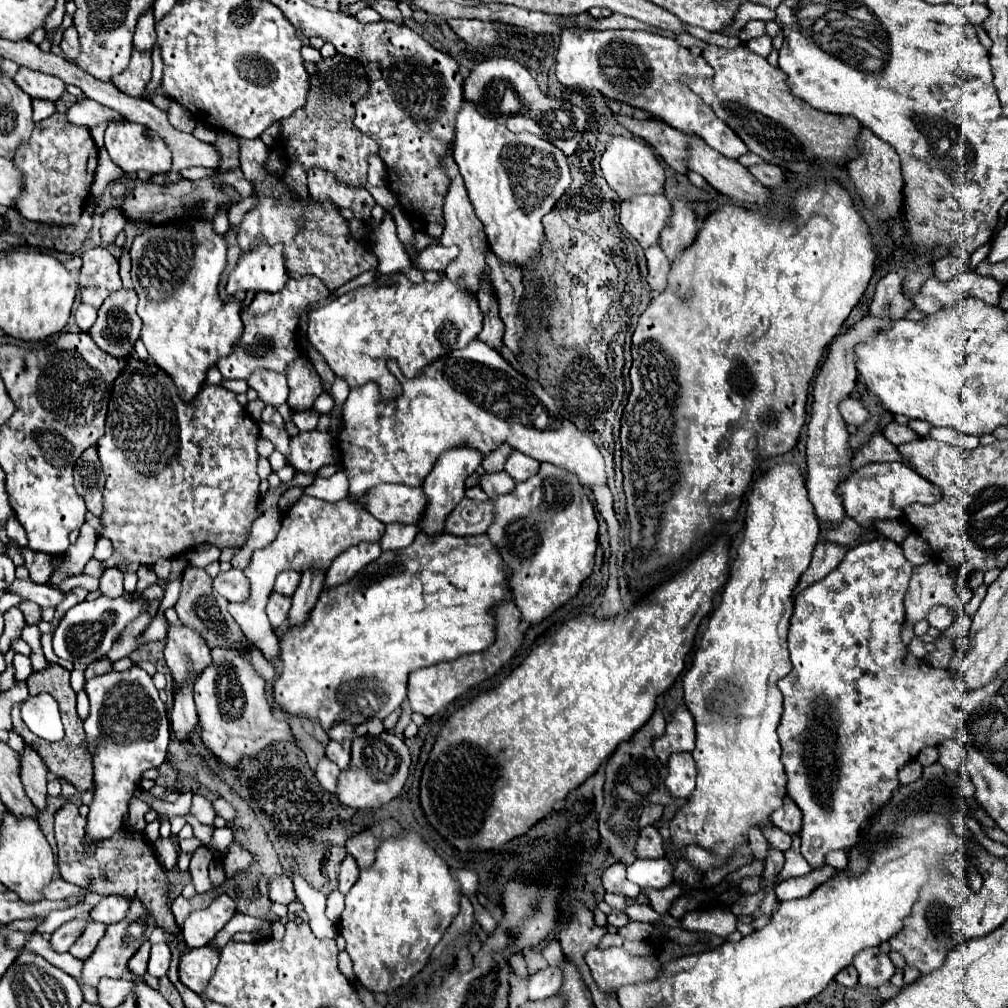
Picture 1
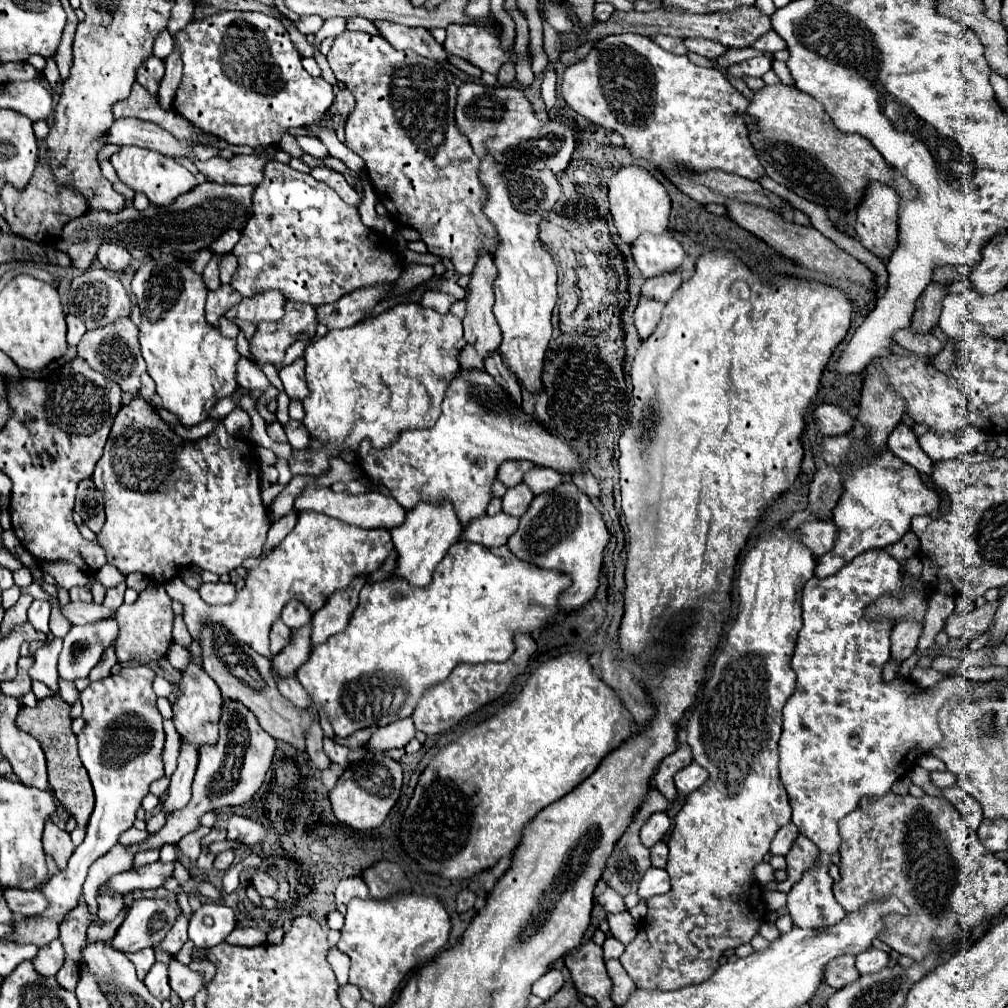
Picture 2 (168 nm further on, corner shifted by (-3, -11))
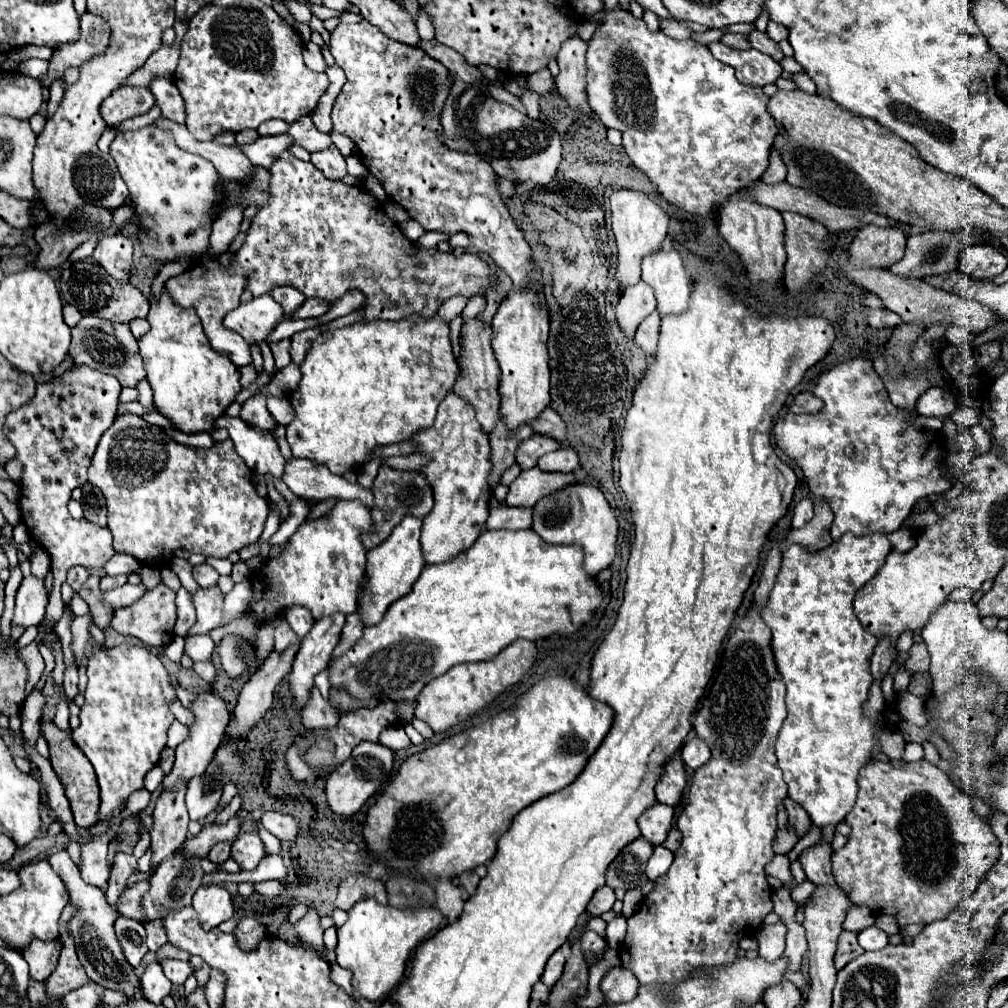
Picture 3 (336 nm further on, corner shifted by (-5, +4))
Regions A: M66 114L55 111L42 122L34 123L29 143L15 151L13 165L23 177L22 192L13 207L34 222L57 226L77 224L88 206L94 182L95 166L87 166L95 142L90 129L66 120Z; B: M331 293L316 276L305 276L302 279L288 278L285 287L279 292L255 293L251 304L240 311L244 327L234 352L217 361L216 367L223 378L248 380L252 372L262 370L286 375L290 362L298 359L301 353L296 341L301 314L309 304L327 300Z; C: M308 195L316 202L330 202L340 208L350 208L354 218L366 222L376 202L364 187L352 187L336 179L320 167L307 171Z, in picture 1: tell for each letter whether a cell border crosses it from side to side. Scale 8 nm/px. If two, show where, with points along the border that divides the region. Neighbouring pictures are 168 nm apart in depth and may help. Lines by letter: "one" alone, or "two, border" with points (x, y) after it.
A: one
B: one
C: one

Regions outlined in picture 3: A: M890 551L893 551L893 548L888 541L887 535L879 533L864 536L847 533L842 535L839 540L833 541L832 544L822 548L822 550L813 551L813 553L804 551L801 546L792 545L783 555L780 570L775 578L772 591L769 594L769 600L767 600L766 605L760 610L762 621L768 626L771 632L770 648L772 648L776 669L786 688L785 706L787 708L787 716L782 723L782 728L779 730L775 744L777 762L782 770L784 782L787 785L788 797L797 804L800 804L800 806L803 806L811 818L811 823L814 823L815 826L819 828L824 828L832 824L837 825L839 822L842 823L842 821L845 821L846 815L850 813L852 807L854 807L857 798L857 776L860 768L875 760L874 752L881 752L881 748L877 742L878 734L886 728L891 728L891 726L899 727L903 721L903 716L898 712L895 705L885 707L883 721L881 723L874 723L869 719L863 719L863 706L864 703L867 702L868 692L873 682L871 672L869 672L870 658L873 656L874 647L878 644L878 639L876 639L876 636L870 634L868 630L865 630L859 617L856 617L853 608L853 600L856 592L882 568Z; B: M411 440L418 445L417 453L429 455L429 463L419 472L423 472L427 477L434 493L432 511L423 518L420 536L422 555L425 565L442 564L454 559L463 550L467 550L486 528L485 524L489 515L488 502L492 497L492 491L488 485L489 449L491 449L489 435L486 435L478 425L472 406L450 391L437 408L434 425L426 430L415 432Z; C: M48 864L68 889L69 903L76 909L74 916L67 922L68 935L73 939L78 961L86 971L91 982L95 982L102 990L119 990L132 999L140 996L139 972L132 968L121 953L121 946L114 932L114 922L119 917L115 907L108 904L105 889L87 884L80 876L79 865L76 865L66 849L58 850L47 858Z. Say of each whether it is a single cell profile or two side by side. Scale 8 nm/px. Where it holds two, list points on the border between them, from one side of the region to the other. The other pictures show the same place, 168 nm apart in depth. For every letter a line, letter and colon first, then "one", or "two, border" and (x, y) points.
A: one
B: one
C: one

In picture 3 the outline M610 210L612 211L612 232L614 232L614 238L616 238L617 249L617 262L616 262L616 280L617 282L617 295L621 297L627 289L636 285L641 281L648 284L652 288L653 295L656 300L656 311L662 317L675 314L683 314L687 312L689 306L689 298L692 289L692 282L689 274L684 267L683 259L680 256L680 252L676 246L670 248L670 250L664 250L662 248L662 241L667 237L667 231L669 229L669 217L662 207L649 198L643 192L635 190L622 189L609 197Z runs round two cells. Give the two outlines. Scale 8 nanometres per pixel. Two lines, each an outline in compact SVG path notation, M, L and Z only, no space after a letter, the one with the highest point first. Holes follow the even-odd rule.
M622 189L609 197L612 211L612 232L616 238L617 262L616 280L617 295L621 297L627 289L641 282L641 263L648 255L655 255L662 248L662 241L667 237L669 217L662 207L643 192Z
M676 246L670 250L660 249L655 255L648 255L641 263L641 281L652 288L656 300L656 311L662 317L687 312L692 282L684 267L683 259Z

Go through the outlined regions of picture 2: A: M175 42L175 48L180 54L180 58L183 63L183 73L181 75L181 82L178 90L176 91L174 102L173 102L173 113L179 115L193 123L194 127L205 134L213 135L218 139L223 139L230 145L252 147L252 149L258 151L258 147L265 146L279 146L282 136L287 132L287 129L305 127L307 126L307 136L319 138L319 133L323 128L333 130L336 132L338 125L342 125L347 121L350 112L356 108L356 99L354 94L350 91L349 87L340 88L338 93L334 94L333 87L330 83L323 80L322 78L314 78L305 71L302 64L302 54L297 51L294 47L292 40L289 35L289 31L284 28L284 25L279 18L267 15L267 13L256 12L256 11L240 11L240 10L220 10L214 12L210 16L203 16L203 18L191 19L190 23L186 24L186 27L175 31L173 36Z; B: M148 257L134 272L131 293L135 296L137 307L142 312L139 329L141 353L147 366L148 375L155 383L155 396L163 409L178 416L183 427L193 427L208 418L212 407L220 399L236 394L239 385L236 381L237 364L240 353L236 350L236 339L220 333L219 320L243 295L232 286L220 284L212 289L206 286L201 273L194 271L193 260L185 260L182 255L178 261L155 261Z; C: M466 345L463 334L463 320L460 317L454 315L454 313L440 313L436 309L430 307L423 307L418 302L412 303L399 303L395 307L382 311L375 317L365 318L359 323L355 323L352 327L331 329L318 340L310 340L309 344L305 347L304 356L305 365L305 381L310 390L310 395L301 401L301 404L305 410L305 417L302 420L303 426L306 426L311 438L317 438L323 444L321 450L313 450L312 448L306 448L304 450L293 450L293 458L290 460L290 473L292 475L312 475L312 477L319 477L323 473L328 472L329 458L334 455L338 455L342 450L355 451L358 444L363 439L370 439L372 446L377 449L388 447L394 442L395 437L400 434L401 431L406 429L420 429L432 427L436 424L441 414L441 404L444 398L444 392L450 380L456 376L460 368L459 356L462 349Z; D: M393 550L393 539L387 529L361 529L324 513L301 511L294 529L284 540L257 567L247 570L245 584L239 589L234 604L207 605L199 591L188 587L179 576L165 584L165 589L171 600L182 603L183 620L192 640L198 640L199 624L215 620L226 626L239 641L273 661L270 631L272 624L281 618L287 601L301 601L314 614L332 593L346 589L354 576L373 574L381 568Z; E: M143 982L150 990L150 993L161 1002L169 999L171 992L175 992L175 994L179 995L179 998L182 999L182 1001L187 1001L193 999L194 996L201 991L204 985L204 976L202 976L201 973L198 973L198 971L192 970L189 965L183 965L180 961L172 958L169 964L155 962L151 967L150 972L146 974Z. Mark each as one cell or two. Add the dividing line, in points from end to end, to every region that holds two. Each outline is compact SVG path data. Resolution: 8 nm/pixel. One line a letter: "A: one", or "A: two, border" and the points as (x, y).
A: two, border (335, 94), (333, 102), (323, 115), (307, 126)
B: two, border (211, 288), (206, 295), (204, 306), (205, 318), (217, 326)
C: one
D: one
E: two, border (169, 964), (168, 981), (173, 991)

